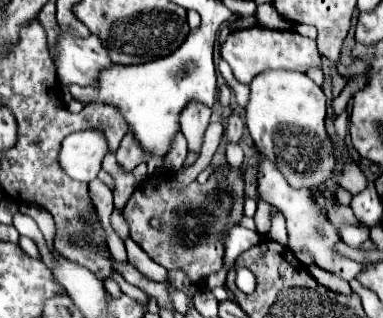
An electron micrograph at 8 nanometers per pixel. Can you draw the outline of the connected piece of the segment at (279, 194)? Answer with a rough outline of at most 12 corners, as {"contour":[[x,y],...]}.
{"contour":[[260,155],[260,199],[284,213],[290,249],[352,281],[366,269],[332,251],[336,227],[310,189]]}

